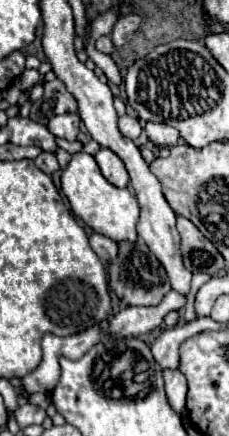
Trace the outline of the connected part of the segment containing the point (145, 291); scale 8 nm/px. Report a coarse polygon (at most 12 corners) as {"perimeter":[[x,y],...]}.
{"perimeter":[[144,240],[122,242],[110,290],[128,306],[160,304],[172,290]]}

